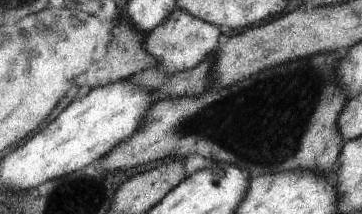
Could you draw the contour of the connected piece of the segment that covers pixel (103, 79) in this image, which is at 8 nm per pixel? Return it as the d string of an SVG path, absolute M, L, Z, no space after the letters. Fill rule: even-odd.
M126 19L125 22L120 22L118 26L112 26L111 37L107 42L104 58L89 64L83 70L82 74L79 74L72 79L72 84L74 83L78 87L89 86L90 89L103 87L108 83L113 83L120 79L126 79L135 72L154 67L157 61L151 54L146 53L142 48L141 42L143 41L143 38L144 35L130 24L128 19Z

